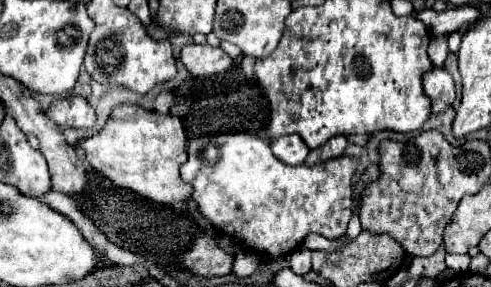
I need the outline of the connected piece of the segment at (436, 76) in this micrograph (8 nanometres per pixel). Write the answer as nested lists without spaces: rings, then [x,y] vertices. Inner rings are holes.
[[[435,68],[433,72],[427,72],[423,78],[425,94],[431,98],[431,112],[441,114],[447,110],[455,100],[455,86],[453,76],[445,68]]]

